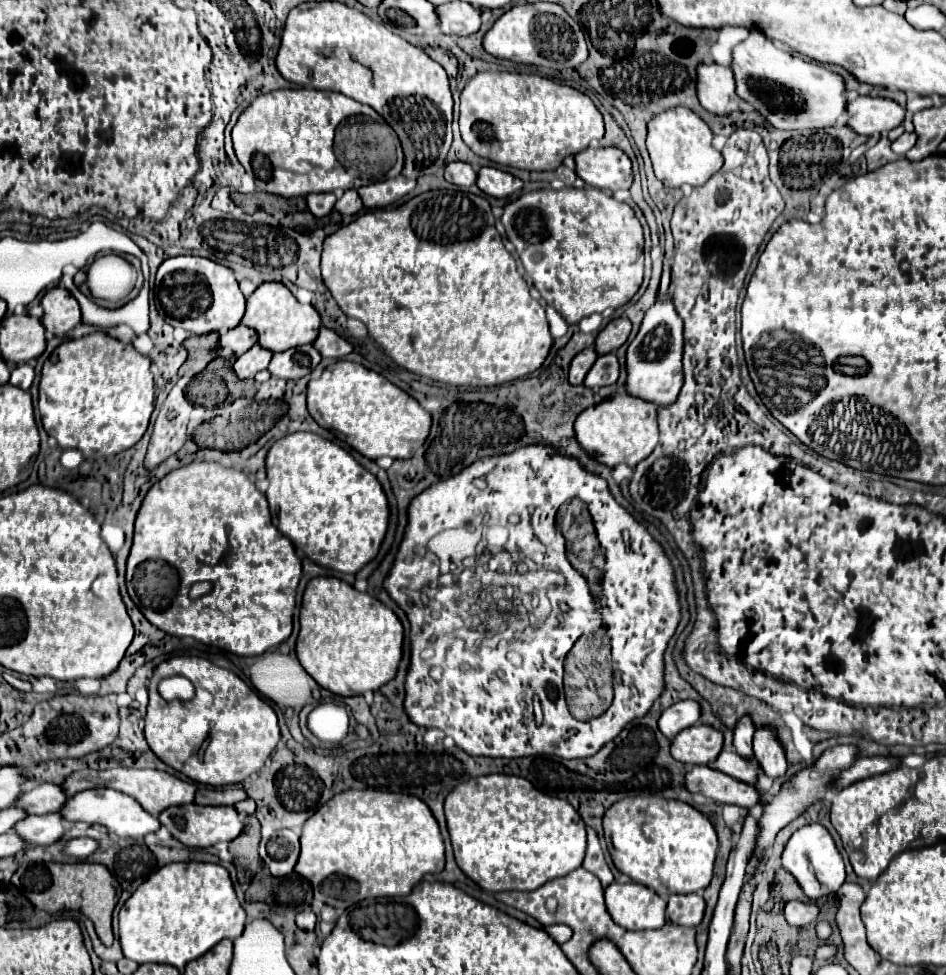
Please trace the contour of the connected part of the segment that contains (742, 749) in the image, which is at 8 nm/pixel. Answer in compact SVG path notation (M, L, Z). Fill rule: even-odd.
M748 714L738 720L738 724L734 728L734 746L736 746L740 756L746 756L746 758L752 756L754 730L756 730L756 726L754 726L754 722L752 722L752 718Z

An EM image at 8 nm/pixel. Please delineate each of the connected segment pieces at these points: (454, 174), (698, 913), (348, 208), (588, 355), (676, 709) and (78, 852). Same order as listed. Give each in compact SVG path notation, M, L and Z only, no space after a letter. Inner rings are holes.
M450 162L450 164L446 164L444 176L450 184L456 184L460 188L468 188L468 186L476 184L476 172L472 170L472 166L468 162Z
M674 894L668 900L668 918L678 926L698 926L704 916L704 898L702 894Z
M346 190L338 202L335 203L335 210L342 212L342 214L348 214L348 216L354 216L362 210L362 200L356 192L356 190Z
M584 348L582 352L578 352L570 364L570 382L572 384L582 384L588 370L592 368L592 364L596 362L598 354L594 348Z
M682 700L662 712L662 716L658 720L658 728L662 730L662 734L666 738L672 740L684 728L696 724L700 720L700 716L702 716L702 708L696 700Z
M74 838L66 844L64 854L74 856L74 858L88 858L98 850L98 842L94 838Z

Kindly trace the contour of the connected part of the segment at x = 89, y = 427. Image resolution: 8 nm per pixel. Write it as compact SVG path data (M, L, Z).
M98 330L82 338L62 342L48 358L48 366L42 366L40 378L40 402L38 410L42 426L48 436L66 450L80 450L84 458L92 456L114 456L132 448L146 432L150 414L154 410L154 380L150 374L150 360L134 350L132 344L122 344L110 334Z

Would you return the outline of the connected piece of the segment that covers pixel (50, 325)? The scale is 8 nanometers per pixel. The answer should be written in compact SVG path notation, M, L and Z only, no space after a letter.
M64 286L50 288L42 296L42 308L42 326L52 334L64 334L82 320L76 298Z

